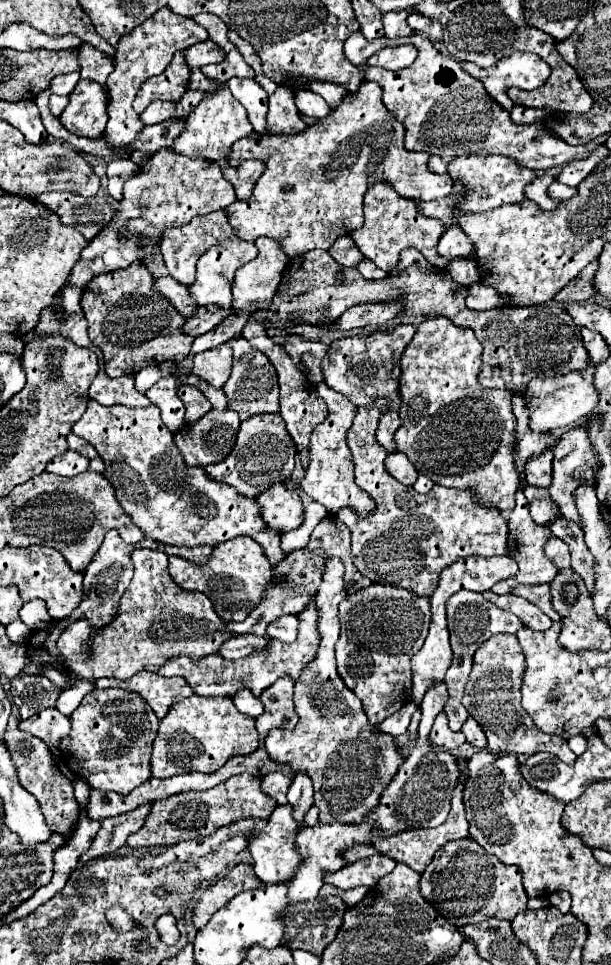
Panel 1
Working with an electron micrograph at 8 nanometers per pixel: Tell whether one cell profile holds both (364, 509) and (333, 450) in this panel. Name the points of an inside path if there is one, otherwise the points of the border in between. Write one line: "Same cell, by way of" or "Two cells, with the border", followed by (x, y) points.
Same cell, by way of (348, 478)

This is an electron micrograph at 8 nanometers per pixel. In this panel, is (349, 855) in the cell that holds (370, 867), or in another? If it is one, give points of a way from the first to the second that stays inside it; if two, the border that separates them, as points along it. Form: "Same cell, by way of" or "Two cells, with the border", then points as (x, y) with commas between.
Two cells, with the border (345, 865), (353, 864), (358, 860), (364, 858), (371, 858), (372, 856), (377, 856), (381, 853)

